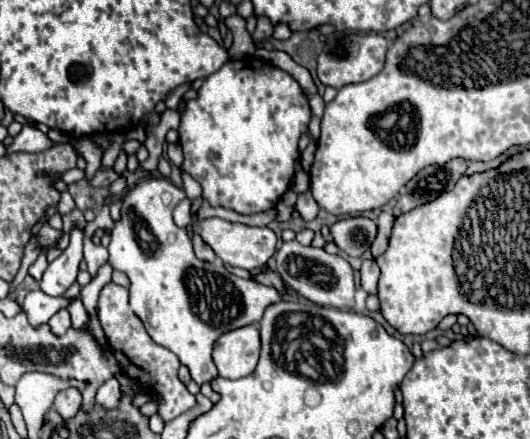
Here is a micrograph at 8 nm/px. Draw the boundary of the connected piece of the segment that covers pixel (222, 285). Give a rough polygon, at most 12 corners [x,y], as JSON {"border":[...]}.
{"border":[[147,174],[121,200],[109,264],[157,344],[201,386],[217,336],[275,288],[197,260],[185,192]]}

